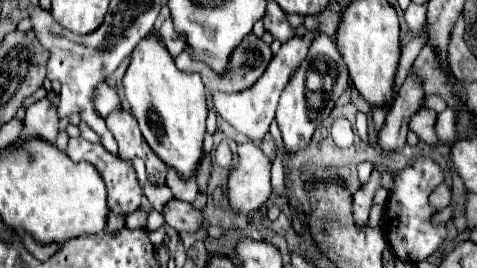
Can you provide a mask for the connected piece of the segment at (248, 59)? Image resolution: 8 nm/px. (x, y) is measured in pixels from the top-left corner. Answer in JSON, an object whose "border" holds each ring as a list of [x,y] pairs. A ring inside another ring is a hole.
{"border":[[[247,34],[247,36],[241,40],[239,48],[235,48],[235,52],[231,54],[231,60],[229,60],[229,64],[227,64],[227,72],[223,72],[223,74],[217,74],[213,68],[207,68],[207,64],[195,60],[195,58],[191,56],[191,52],[187,52],[187,50],[177,56],[177,68],[183,70],[183,72],[197,72],[197,74],[201,74],[203,84],[205,84],[205,88],[207,88],[209,92],[227,92],[227,94],[233,94],[233,92],[241,92],[241,90],[253,86],[255,80],[259,80],[259,76],[265,72],[265,68],[267,68],[271,56],[273,56],[273,52],[271,52],[271,46],[269,46],[269,44],[265,44],[265,42],[263,42],[261,38],[257,38],[255,34]]]}

